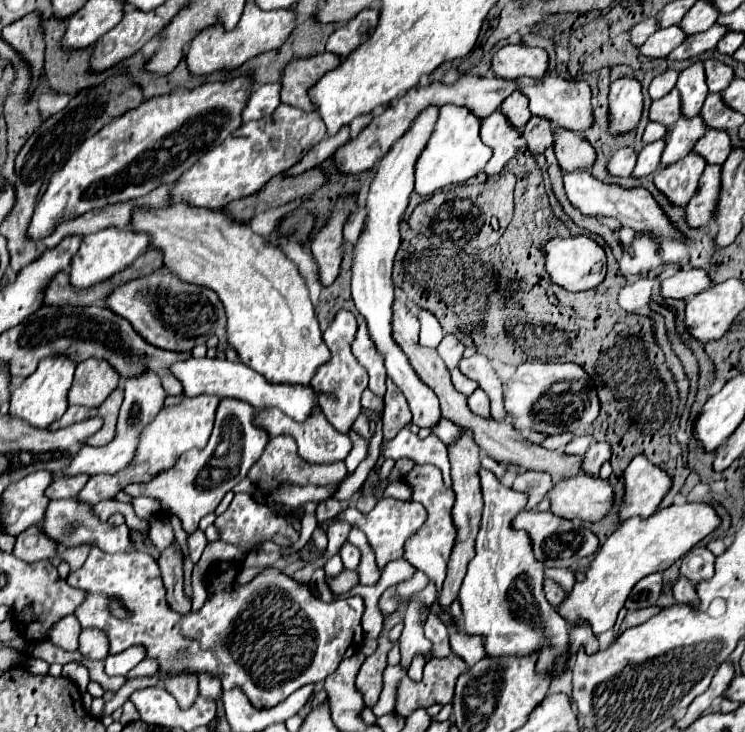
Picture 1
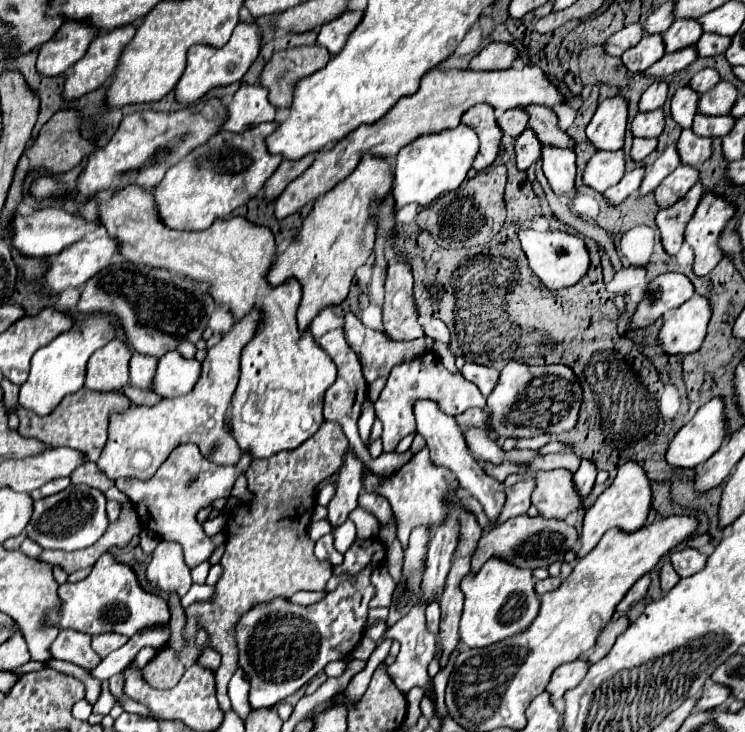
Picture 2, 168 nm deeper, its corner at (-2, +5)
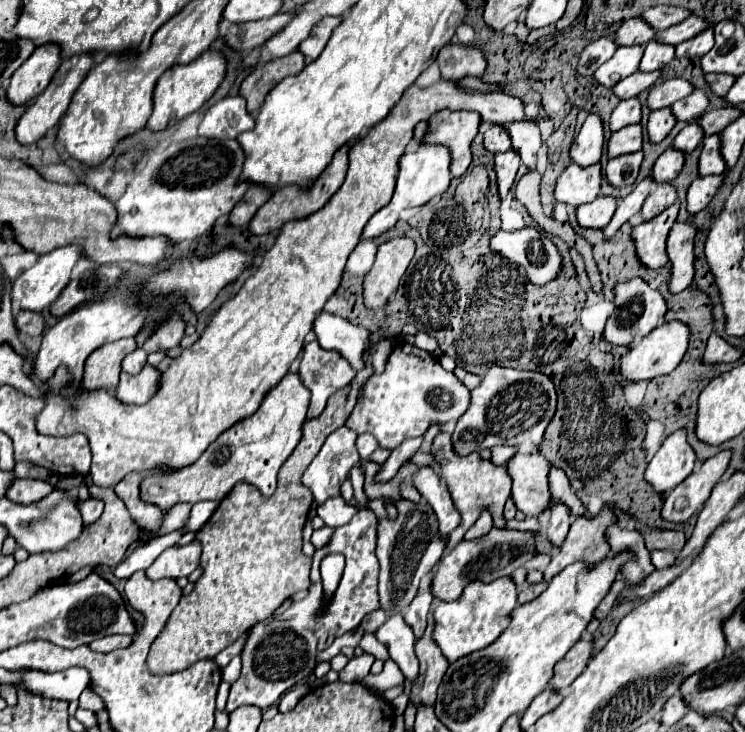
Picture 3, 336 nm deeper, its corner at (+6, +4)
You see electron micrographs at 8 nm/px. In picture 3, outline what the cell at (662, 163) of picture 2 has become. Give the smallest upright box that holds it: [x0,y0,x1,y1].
[604,177,656,241]

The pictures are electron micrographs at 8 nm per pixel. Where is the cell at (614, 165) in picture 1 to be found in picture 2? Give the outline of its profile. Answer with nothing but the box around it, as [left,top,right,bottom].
[584,150,626,192]

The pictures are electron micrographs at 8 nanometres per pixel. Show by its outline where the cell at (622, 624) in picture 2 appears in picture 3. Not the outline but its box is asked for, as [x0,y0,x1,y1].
[550,639,592,693]

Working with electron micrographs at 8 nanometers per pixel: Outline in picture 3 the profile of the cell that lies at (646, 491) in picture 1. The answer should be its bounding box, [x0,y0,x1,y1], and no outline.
[544,507,616,581]

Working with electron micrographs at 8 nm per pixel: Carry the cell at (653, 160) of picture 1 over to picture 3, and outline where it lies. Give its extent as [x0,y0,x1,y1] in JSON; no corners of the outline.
[576,197,616,229]

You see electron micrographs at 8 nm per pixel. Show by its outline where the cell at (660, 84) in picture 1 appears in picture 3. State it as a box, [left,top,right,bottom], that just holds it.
[610,99,640,131]

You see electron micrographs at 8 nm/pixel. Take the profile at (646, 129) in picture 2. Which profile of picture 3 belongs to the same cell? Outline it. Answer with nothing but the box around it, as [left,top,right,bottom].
[606,125,642,159]

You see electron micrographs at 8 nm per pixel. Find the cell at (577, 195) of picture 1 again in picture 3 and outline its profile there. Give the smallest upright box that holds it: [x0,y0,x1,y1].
[502,121,542,169]

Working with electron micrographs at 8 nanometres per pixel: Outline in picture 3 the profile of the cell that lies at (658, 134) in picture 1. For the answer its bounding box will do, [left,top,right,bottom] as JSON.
[606,151,642,189]

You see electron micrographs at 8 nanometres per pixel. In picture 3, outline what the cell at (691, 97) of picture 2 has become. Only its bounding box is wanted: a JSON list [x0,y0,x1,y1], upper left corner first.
[646,109,676,143]

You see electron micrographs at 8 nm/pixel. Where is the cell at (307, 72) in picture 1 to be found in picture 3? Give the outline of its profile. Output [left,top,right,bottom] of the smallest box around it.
[240,51,306,115]

